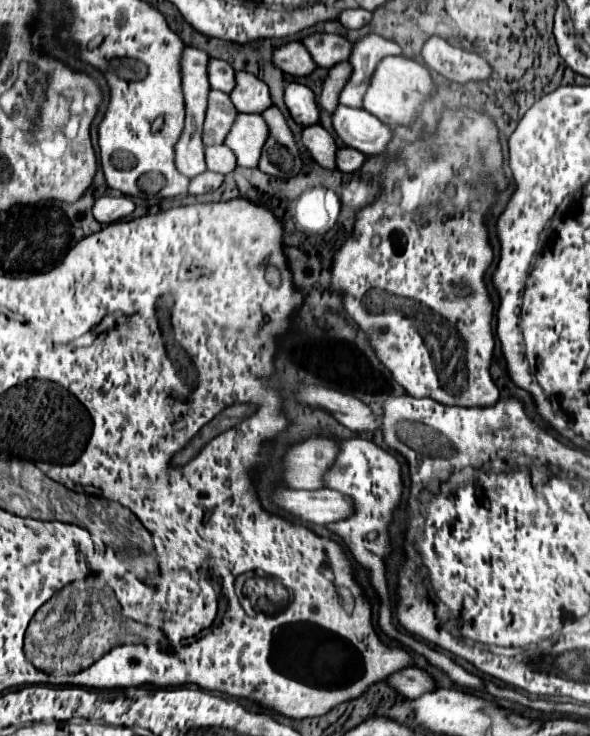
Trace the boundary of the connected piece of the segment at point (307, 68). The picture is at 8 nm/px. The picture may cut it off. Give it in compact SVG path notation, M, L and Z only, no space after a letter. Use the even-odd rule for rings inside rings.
M288 41L280 47L276 47L272 51L272 63L288 73L288 75L294 75L294 77L300 77L300 75L308 75L312 73L316 67L314 67L314 61L310 59L310 55L306 53L304 45L300 41Z

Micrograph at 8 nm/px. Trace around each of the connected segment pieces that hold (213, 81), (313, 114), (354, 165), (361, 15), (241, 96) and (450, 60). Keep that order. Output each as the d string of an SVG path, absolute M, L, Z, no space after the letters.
M210 59L208 61L208 83L212 89L230 93L234 87L234 69L220 59Z
M286 83L284 87L284 103L298 125L312 125L318 123L318 105L314 93L300 83Z
M340 147L336 151L336 167L340 171L346 171L346 173L354 173L362 167L366 155L356 151L356 149L350 149L350 147Z
M344 9L338 15L338 21L346 27L346 29L360 29L364 27L368 21L372 19L372 13L366 9Z
M246 71L236 73L236 87L232 89L230 99L240 113L262 113L262 109L272 105L266 85Z
M430 37L422 47L424 65L442 77L468 83L468 81L484 81L490 77L490 65L478 57L476 53L468 53L464 49L452 47L442 37Z

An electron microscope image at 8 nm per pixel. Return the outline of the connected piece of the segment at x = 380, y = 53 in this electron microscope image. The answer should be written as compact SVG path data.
M366 33L358 37L352 45L348 63L352 65L352 75L344 89L340 91L340 105L346 107L362 107L362 93L366 91L366 85L370 81L370 73L374 71L374 65L386 57L386 55L400 55L402 49L376 33Z

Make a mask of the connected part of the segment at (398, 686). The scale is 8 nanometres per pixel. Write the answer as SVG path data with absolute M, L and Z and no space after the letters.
M406 667L400 669L396 673L392 673L390 677L386 677L384 681L388 687L392 687L394 691L398 691L400 695L414 699L420 697L426 691L434 689L434 681L430 679L430 675L426 671L420 671L416 667Z

